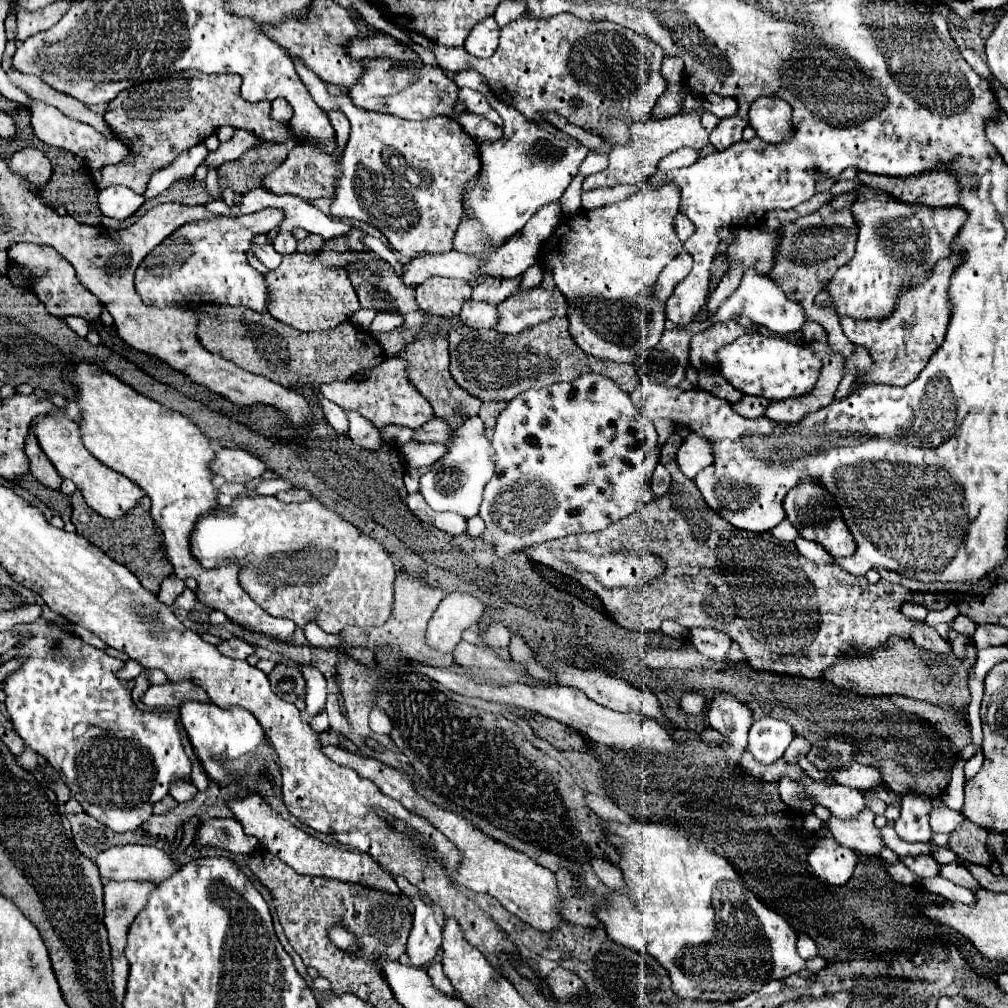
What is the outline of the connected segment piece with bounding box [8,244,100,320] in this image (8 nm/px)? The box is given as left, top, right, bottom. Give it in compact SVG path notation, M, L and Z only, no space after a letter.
M16 244L8 252L10 260L18 266L30 268L36 280L32 280L32 290L38 296L38 300L46 306L52 316L68 318L68 316L80 316L84 320L96 320L100 316L100 302L92 292L88 292L74 274L74 268L50 246L38 246L38 244Z

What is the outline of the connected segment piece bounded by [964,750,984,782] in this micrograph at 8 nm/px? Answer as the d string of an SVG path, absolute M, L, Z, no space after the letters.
M979 750L964 767L965 780L970 782L970 780L979 772L982 767L984 756L982 750Z

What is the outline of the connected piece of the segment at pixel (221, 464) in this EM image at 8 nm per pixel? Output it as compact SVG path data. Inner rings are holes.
M220 448L210 468L214 474L224 476L228 482L246 484L246 482L262 478L264 472L268 470L268 464L246 450Z

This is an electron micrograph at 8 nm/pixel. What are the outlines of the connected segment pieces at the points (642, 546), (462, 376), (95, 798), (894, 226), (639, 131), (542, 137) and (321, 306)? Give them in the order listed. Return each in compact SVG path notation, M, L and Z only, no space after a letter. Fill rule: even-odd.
M672 434L660 452L660 462L668 468L672 476L670 490L664 496L644 504L644 508L640 508L632 516L600 532L572 534L566 538L536 544L528 548L526 556L562 574L570 574L582 586L588 586L592 592L600 596L608 616L628 630L658 632L664 620L674 620L682 624L684 628L696 628L696 624L714 624L716 630L728 634L734 642L740 644L740 648L744 650L748 658L748 664L760 672L768 670L768 672L780 672L780 674L790 674L790 676L820 678L824 670L840 658L864 656L864 654L870 654L870 650L884 648L886 638L890 634L910 636L910 628L916 622L904 618L898 610L900 604L906 600L902 592L910 593L908 589L900 584L890 584L884 579L880 579L878 584L870 584L864 576L858 576L858 578L852 576L850 572L840 568L838 562L834 560L828 564L814 564L796 550L794 542L776 540L770 532L754 534L754 532L734 528L724 518L720 518L718 512L708 508L696 484L680 472L674 460L680 444L682 444L680 436ZM624 548L632 548L636 552L658 554L668 566L664 572L664 578L656 580L656 584L650 584L650 588L642 592L628 592L620 588L606 590L606 588L600 588L600 584L596 584L592 576L572 572L560 558L562 550L584 550L590 554L604 554L604 552L616 552Z
M456 316L450 334L450 372L456 384L468 394L486 402L510 402L530 388L546 388L556 382L574 382L578 376L594 372L614 380L624 392L638 386L638 374L632 364L618 364L586 354L568 330L568 318L540 322L516 336L496 330L476 330L462 324Z
M40 618L30 624L18 624L18 630L24 634L16 644L16 660L20 660L20 668L10 672L2 686L14 730L30 750L52 764L86 814L114 832L136 830L150 818L152 806L168 796L168 788L174 778L190 782L192 760L182 746L178 716L170 710L140 710L132 700L136 682L118 678L118 672L126 664L108 656L104 650L86 644L62 626Z
M858 188L858 194L856 204L852 204L852 214L858 224L856 254L848 264L838 268L826 290L838 314L852 318L884 318L910 278L918 282L926 280L932 264L952 252L950 244L966 224L968 212L960 206L926 208L906 204L886 190L876 188Z
M680 112L670 118L648 118L644 122L630 126L630 142L626 146L614 146L608 154L608 168L586 176L582 184L582 192L590 192L604 186L616 186L616 184L638 184L646 176L656 172L656 166L660 158L666 154L678 150L678 148L694 148L702 150L708 144L708 130L700 124L700 112Z
M458 72L452 80L456 82L458 88L472 88L484 92L492 108L496 108L504 120L502 138L480 142L482 156L482 170L478 174L480 178L474 182L472 188L466 188L462 192L464 216L480 222L484 232L482 252L470 256L484 262L510 236L514 236L518 230L524 228L524 224L532 218L536 208L548 202L556 202L562 196L572 178L578 174L578 168L584 156L588 154L588 148L578 146L578 142L572 136L564 134L552 124L532 124L530 120L524 120L514 108L500 104L478 72Z
M316 252L282 254L280 266L266 272L264 280L268 284L268 312L300 332L334 328L360 308L346 270L324 266Z

